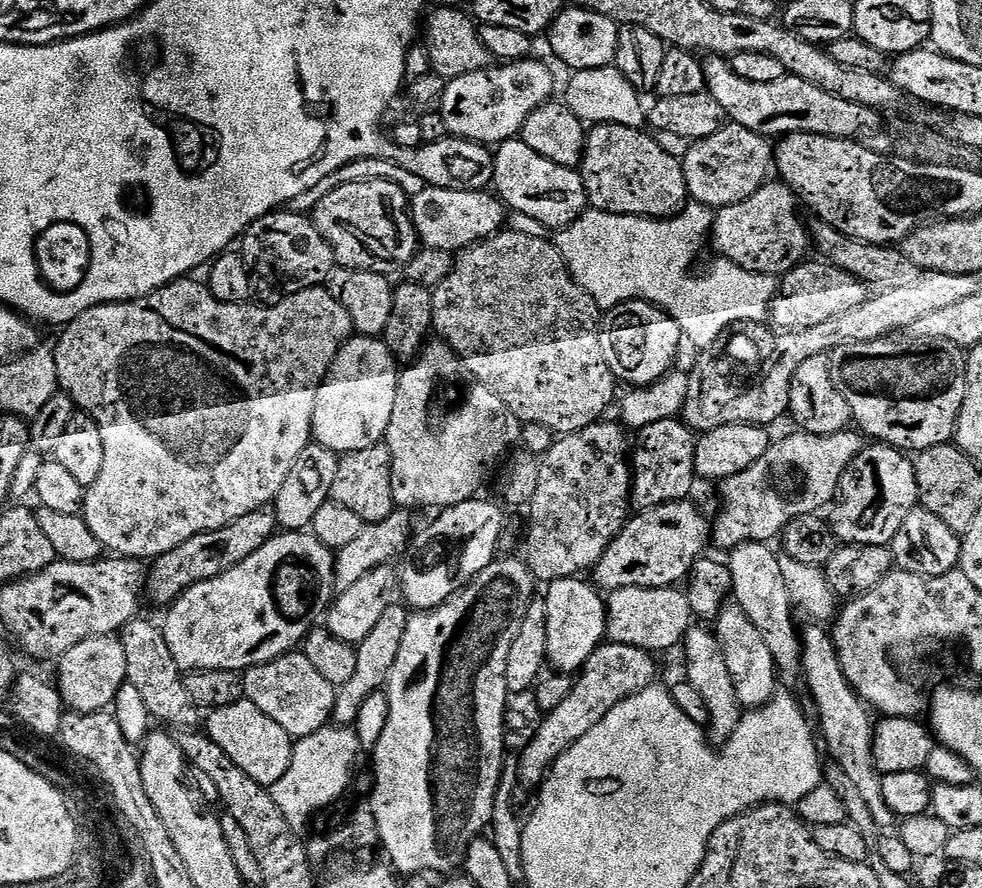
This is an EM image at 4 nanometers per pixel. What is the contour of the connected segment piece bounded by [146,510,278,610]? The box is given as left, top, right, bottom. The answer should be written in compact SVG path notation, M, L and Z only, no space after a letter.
M261 510L246 514L224 528L206 534L198 534L194 538L182 542L182 546L157 556L151 567L147 569L147 603L149 600L150 603L157 604L160 610L167 609L190 586L220 576L238 562L250 558L250 554L254 554L254 550L261 548L271 536L277 535L277 532L275 511Z

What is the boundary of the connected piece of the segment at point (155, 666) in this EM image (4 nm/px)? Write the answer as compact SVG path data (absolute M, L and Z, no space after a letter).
M137 618L126 622L126 626L119 633L119 637L122 642L122 650L126 650L127 683L132 684L134 690L138 690L138 694L142 694L142 702L146 704L149 717L153 721L161 720L164 724L173 724L176 730L195 729L199 725L196 724L199 720L201 723L202 716L194 707L192 699L186 694L184 689L185 673L181 672L178 662L174 662L174 654L170 654L170 646L166 646L163 627L157 621L155 624L152 620Z

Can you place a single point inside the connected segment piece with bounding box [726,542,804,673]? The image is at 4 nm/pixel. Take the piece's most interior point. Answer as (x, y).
(759, 588)

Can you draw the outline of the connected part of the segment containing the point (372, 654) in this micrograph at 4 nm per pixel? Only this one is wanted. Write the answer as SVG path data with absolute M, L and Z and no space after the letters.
M389 603L386 614L378 618L374 630L370 630L370 634L366 634L364 641L356 648L358 667L350 677L350 682L346 682L337 691L336 704L332 708L332 715L337 725L355 725L366 698L377 695L385 687L390 670L394 666L394 658L398 658L398 649L402 647L402 634L406 634L409 615L409 609L403 603Z

